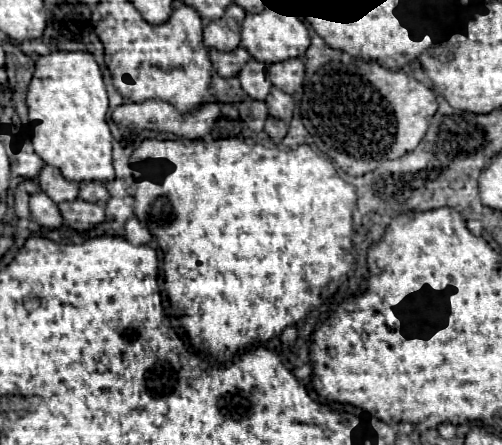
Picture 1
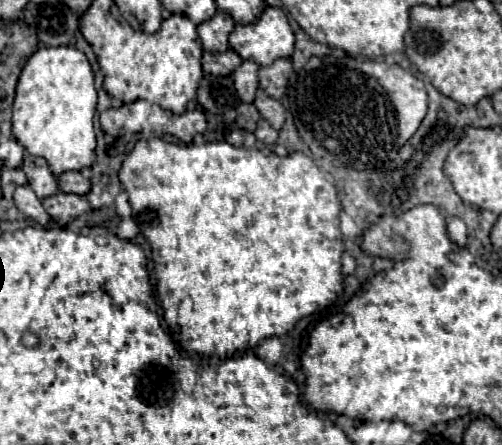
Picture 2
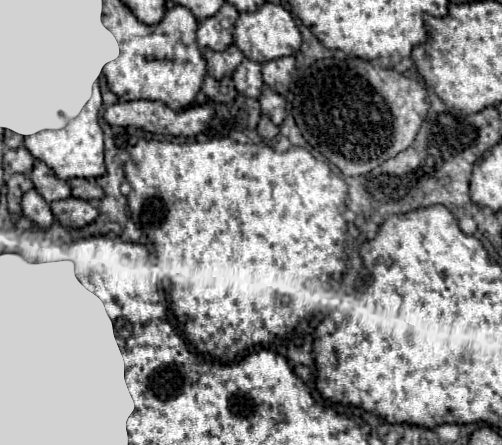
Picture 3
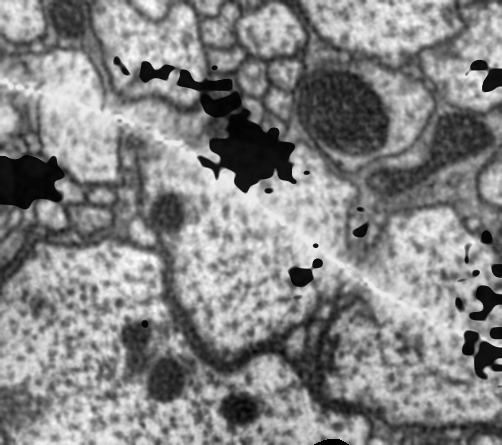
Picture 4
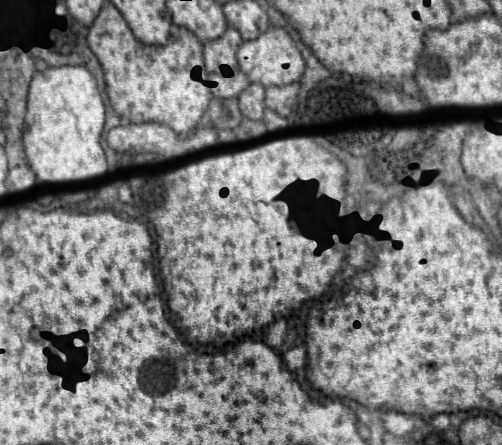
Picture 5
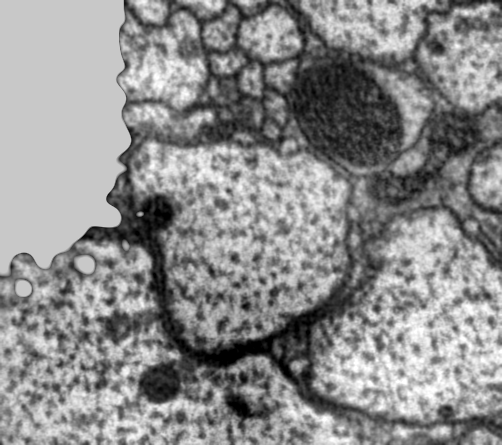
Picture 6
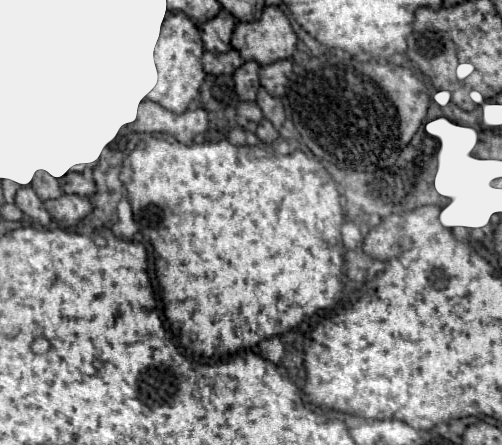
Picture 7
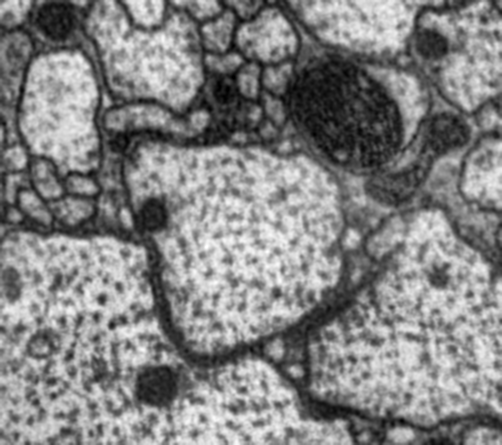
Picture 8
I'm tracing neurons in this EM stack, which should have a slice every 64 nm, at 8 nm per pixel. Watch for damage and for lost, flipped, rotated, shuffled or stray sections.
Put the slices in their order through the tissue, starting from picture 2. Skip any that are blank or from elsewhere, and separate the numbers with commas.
2, 7, 8, 5, 6, 3, 1, 4

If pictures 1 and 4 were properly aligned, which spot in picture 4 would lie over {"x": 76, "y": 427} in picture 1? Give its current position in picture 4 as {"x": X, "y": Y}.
{"x": 81, "y": 429}

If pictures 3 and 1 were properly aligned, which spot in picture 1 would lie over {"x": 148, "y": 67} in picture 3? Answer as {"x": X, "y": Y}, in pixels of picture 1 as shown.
{"x": 153, "y": 68}

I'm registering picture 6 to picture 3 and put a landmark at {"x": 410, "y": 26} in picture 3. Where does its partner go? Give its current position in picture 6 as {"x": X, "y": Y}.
{"x": 415, "y": 27}

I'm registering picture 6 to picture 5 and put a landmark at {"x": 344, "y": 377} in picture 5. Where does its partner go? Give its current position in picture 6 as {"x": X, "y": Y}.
{"x": 345, "y": 387}

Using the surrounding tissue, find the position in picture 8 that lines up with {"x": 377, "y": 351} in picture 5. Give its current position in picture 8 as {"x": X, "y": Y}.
{"x": 378, "y": 362}

